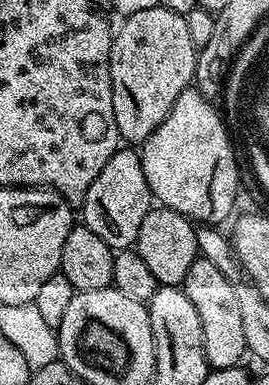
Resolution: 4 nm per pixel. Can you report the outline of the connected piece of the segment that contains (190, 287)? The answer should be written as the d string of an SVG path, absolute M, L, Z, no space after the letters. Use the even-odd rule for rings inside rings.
M200 255L194 260L192 267L188 267L188 275L184 275L180 287L188 295L188 299L192 299L196 312L200 314L200 327L204 327L204 355L211 369L242 365L242 357L247 356L247 351L236 287L232 287L232 283L224 279L224 274Z

